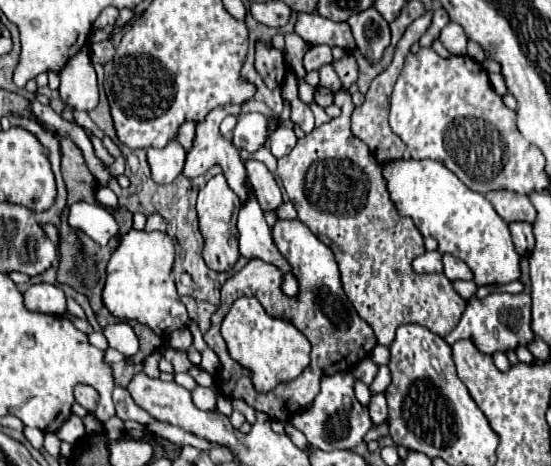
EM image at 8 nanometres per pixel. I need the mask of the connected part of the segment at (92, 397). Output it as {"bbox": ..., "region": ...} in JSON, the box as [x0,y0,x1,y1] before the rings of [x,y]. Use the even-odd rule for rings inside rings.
{"bbox":[75,385,99,411],"region":[[[77,385],[75,387],[75,401],[79,405],[83,405],[87,411],[95,411],[97,401],[99,401],[99,393],[89,385]]]}

